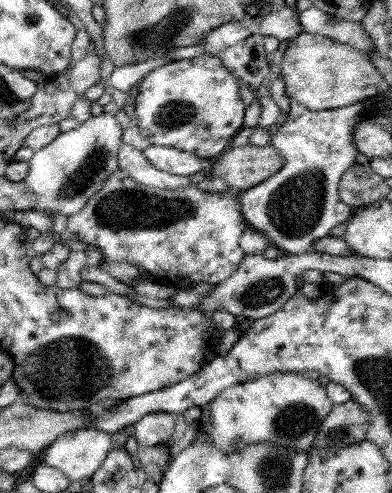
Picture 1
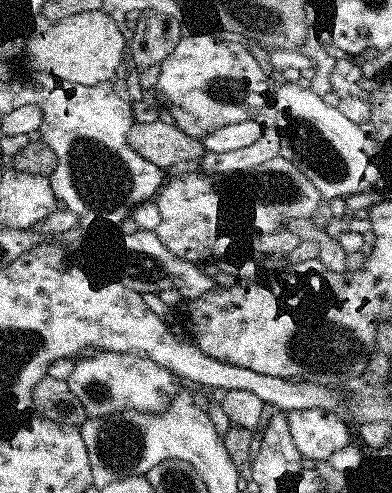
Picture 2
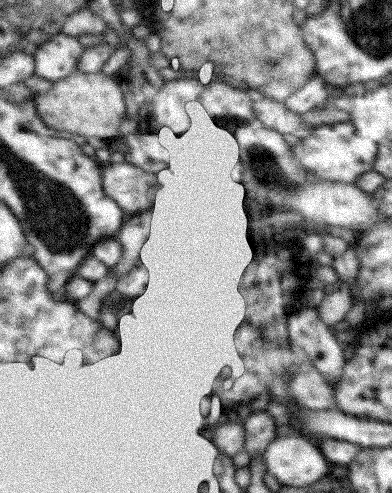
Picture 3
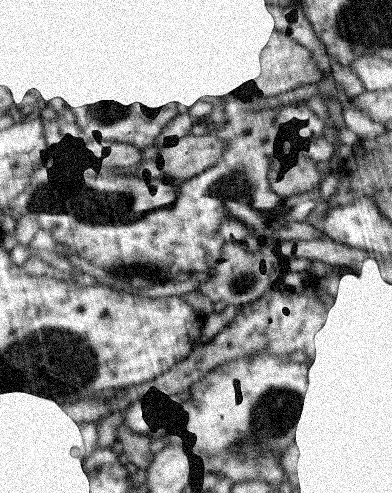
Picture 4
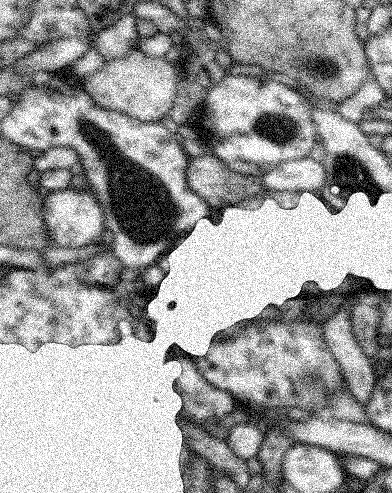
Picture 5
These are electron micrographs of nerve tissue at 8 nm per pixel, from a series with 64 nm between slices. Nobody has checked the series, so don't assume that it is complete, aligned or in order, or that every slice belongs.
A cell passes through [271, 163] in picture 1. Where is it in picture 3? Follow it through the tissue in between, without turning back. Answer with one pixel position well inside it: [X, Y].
[136, 190]

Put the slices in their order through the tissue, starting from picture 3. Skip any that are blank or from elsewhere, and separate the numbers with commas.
3, 5, 2, 1, 4

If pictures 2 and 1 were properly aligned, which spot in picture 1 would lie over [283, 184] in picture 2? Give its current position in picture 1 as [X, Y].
[116, 207]

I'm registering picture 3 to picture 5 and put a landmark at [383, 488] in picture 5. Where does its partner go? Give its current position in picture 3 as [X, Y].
[367, 471]

